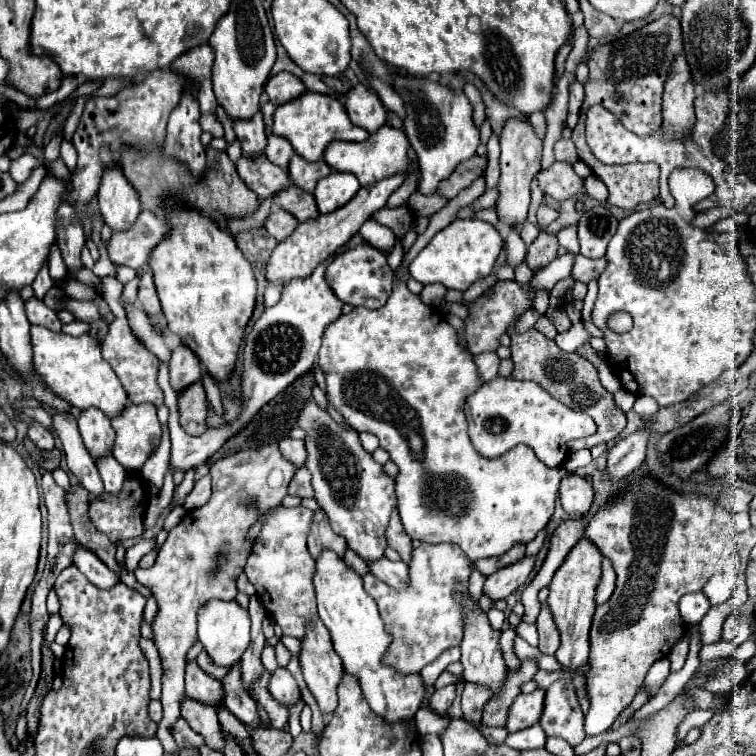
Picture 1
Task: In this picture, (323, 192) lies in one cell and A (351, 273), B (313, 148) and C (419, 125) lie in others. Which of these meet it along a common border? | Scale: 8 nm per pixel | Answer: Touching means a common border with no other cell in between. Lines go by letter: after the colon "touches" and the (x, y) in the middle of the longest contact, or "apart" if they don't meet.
A: apart
B: apart
C: apart

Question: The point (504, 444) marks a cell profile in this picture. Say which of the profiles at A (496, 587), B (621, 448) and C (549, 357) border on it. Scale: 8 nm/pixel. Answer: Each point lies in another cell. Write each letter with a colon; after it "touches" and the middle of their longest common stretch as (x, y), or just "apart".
A: apart
B: apart
C: touches (565, 405)

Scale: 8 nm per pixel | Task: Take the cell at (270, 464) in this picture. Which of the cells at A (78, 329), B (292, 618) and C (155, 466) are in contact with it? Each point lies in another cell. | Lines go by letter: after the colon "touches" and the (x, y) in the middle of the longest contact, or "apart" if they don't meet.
A: apart
B: touches (249, 555)
C: apart

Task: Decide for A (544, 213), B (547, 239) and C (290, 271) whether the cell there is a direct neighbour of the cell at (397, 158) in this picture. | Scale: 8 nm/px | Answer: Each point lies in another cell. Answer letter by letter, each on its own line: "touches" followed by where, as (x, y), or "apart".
A: apart
B: apart
C: touches (384, 177)

